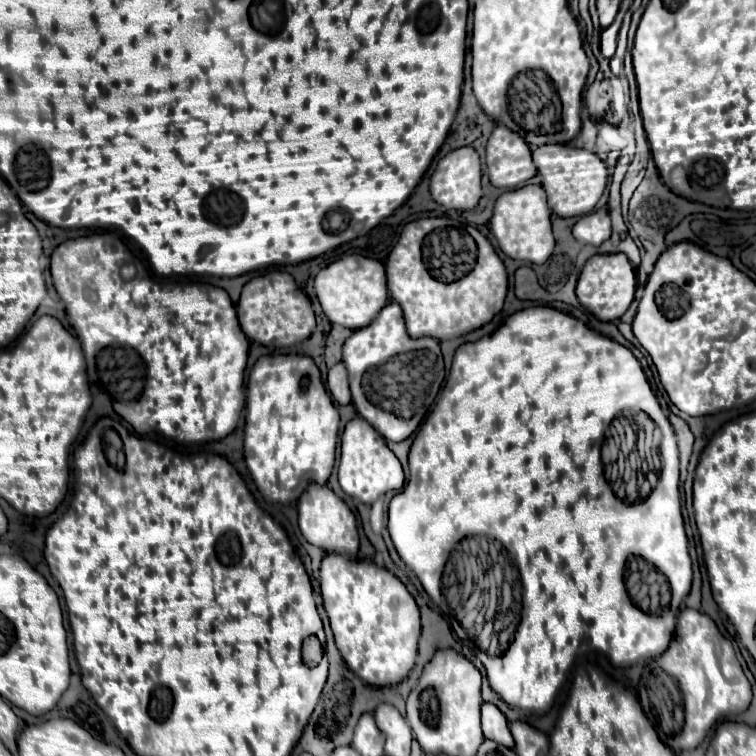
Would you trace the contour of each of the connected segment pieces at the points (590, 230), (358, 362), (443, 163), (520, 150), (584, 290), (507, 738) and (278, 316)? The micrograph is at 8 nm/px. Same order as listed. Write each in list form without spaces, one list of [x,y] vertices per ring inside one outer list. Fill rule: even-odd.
[[[597,210],[585,214],[573,226],[573,236],[583,244],[601,246],[605,240],[611,238],[611,218],[607,210]]]
[[[389,302],[379,312],[379,318],[371,322],[371,326],[355,330],[345,340],[343,364],[349,370],[349,386],[359,416],[365,418],[389,442],[403,442],[415,434],[419,424],[427,418],[445,376],[439,342],[433,338],[413,340],[407,334],[403,310],[397,302]],[[435,358],[441,358],[441,366],[435,364]]]
[[[471,146],[457,148],[439,160],[431,176],[431,196],[437,204],[459,210],[459,212],[473,210],[479,204],[481,200],[481,160],[475,148]]]
[[[495,126],[487,142],[485,164],[491,184],[505,190],[517,190],[537,174],[529,146],[505,126]]]
[[[603,254],[589,258],[587,264],[583,266],[581,276],[577,280],[577,298],[597,320],[615,322],[631,306],[635,298],[635,288],[637,288],[635,268],[625,258],[625,254]]]
[[[493,704],[481,706],[481,730],[487,740],[493,740],[499,746],[505,746],[511,750],[515,748],[509,724],[497,706],[493,706]]]
[[[267,272],[245,284],[237,304],[239,324],[249,340],[269,348],[289,348],[307,340],[315,330],[311,300],[287,272]]]

